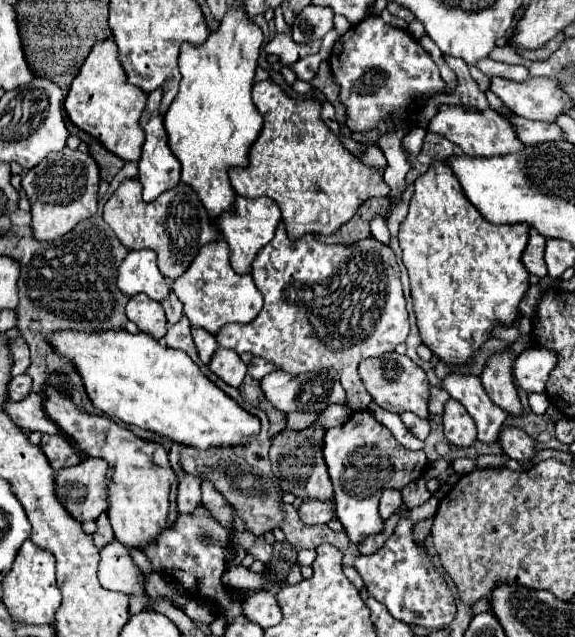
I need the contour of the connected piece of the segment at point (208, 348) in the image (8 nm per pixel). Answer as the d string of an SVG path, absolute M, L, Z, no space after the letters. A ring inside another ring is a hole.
M193 329L193 341L195 341L195 349L197 349L197 353L199 353L199 359L201 359L205 365L209 365L213 353L219 349L215 337L209 335L209 333L203 331L203 329Z

